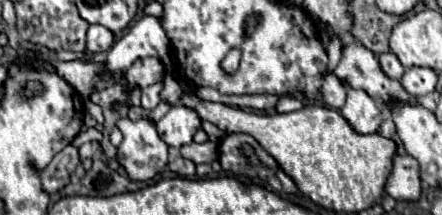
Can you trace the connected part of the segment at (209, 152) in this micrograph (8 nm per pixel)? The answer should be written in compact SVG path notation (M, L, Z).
M206 141L206 143L190 143L188 147L180 147L180 155L186 159L192 159L196 165L198 163L212 163L218 157L216 143Z

